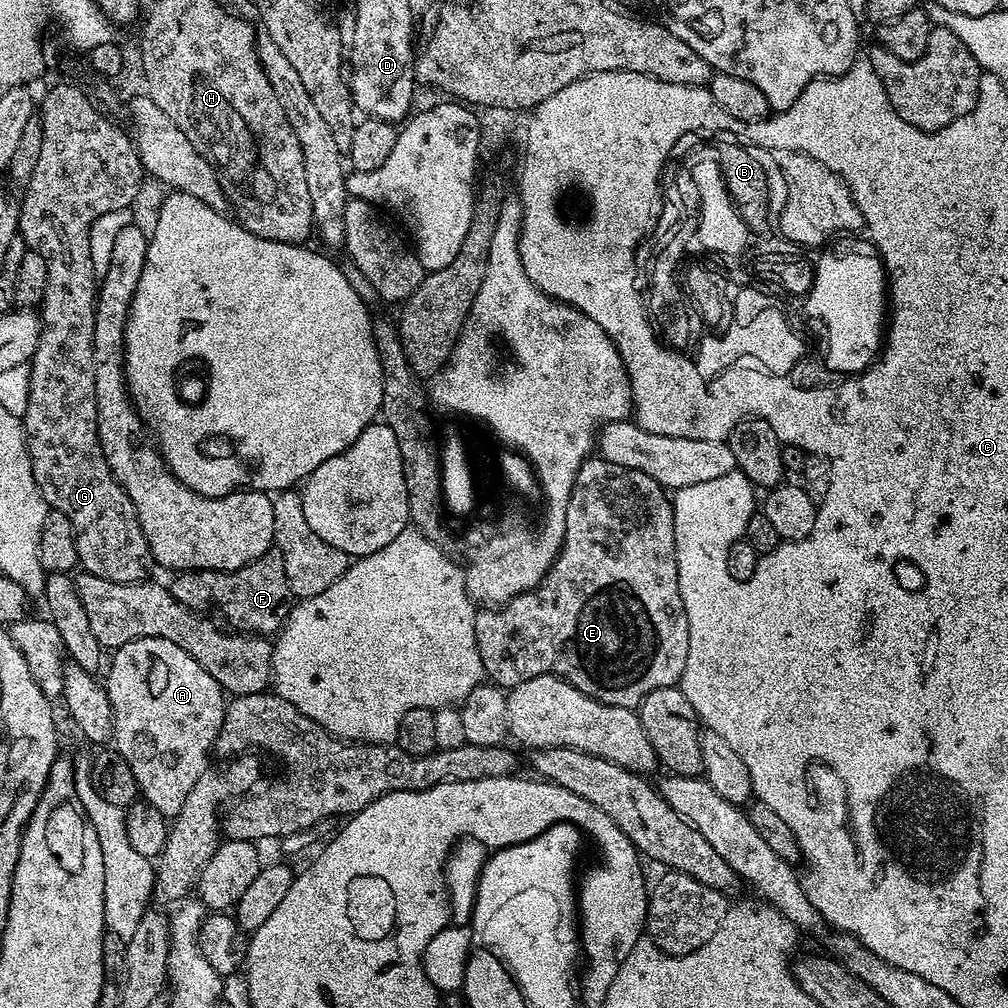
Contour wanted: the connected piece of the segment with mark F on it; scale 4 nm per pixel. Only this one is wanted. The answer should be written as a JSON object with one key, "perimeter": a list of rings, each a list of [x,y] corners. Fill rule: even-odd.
{"perimeter":[[[274,546],[253,564],[233,572],[184,570],[177,576],[180,577],[170,584],[170,591],[179,604],[193,610],[202,610],[200,608],[208,608],[213,604],[224,615],[225,622],[233,624],[231,627],[241,634],[279,633],[294,603],[282,554]]]}

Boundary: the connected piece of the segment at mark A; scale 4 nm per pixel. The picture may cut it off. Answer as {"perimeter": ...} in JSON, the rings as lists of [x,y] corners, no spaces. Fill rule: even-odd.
{"perimeter":[[[143,636],[142,638],[138,638],[137,640],[131,640],[130,642],[126,642],[121,646],[121,648],[115,649],[111,653],[110,663],[107,665],[108,668],[108,680],[106,679],[106,687],[108,690],[108,697],[110,698],[110,702],[112,703],[112,740],[114,741],[115,751],[120,752],[122,754],[122,758],[126,758],[126,766],[130,766],[130,770],[134,772],[134,778],[138,782],[138,786],[140,787],[140,796],[142,800],[149,804],[150,807],[154,807],[155,810],[158,810],[159,814],[167,818],[174,818],[178,814],[178,810],[182,810],[182,802],[186,802],[186,794],[190,794],[190,790],[194,790],[194,782],[198,782],[198,778],[203,772],[209,767],[210,761],[208,761],[208,752],[210,756],[210,751],[213,749],[213,746],[216,743],[216,735],[218,734],[218,730],[222,726],[222,718],[224,717],[224,709],[226,707],[226,693],[224,689],[221,688],[220,684],[211,677],[210,674],[206,672],[199,664],[198,661],[195,660],[194,657],[191,657],[186,649],[182,646],[178,646],[174,642],[170,642],[166,638],[154,638],[153,636]]]}

